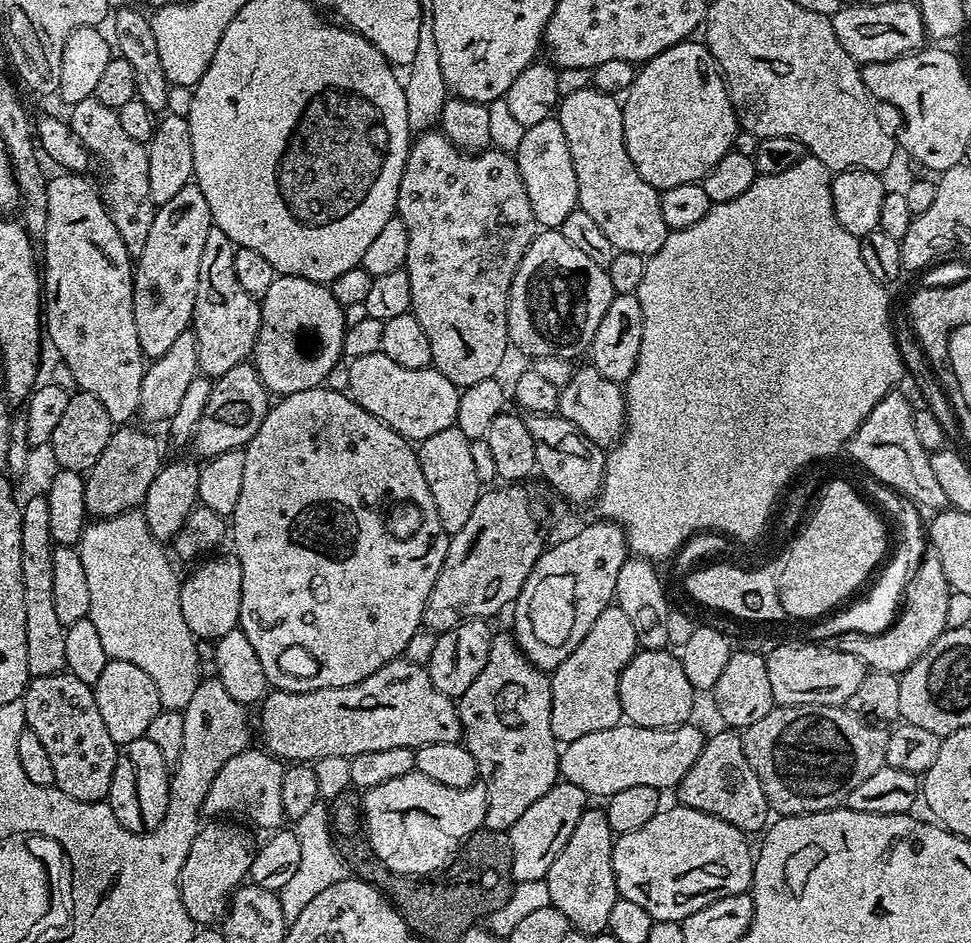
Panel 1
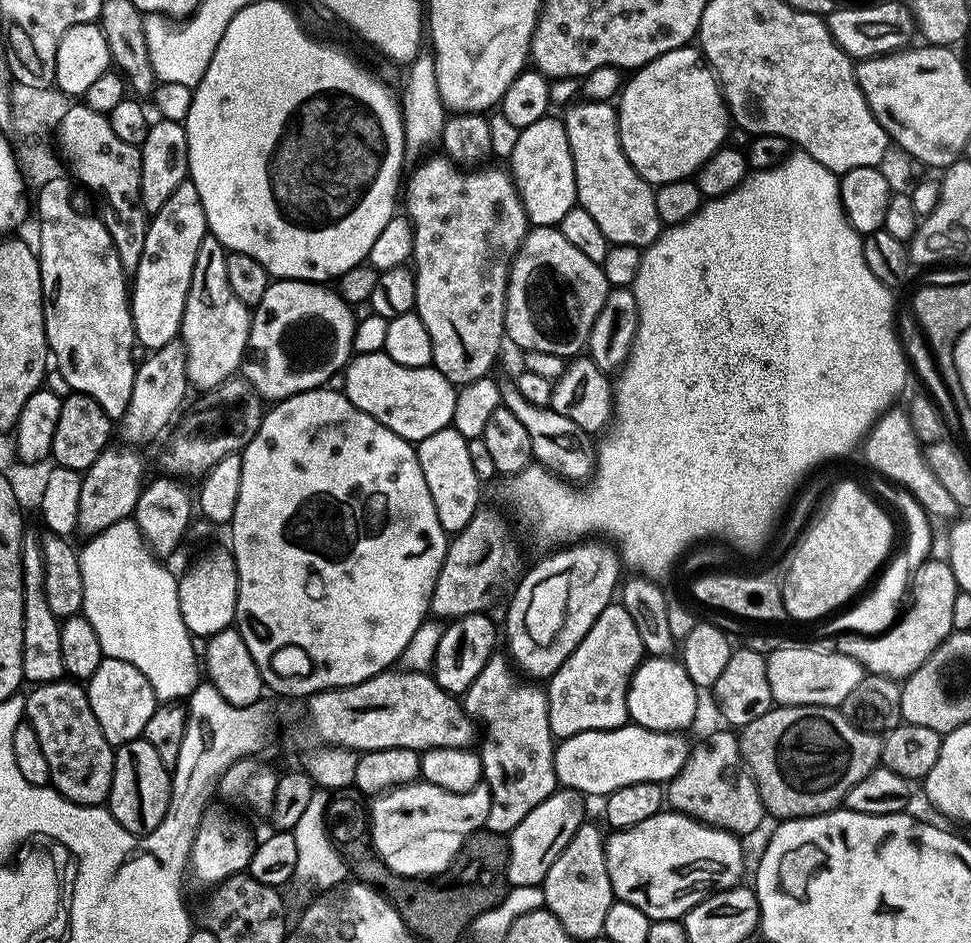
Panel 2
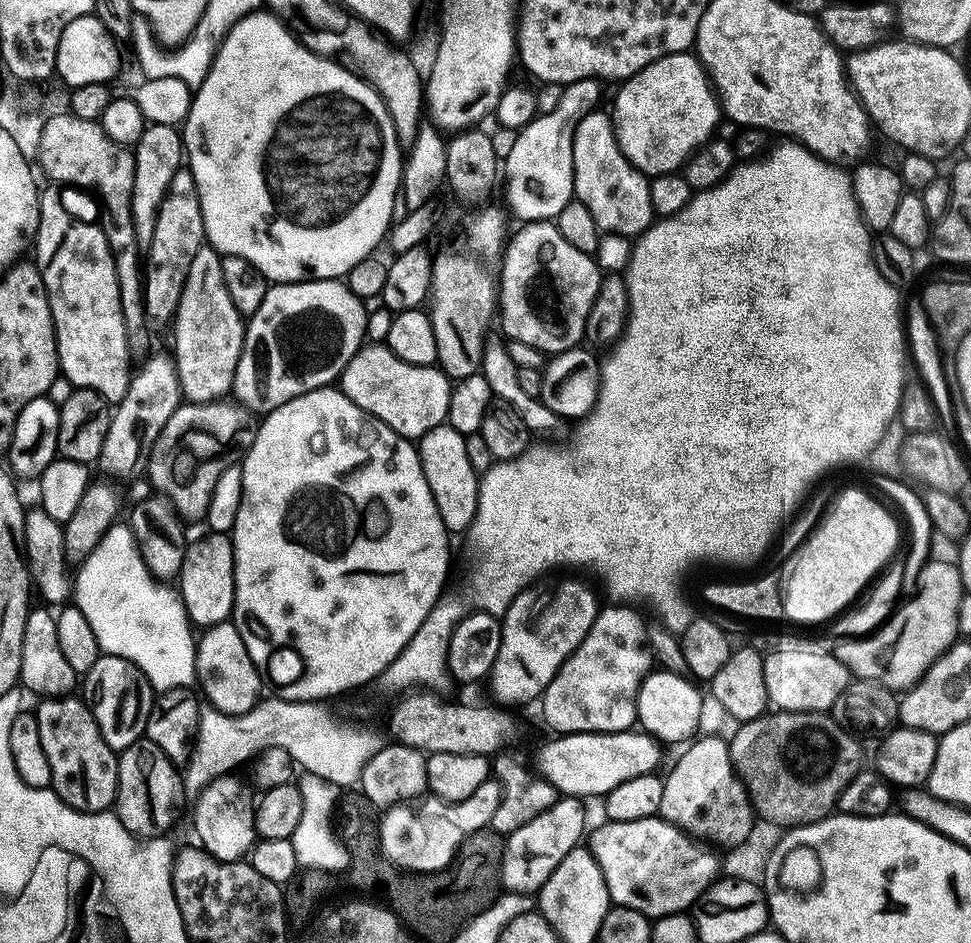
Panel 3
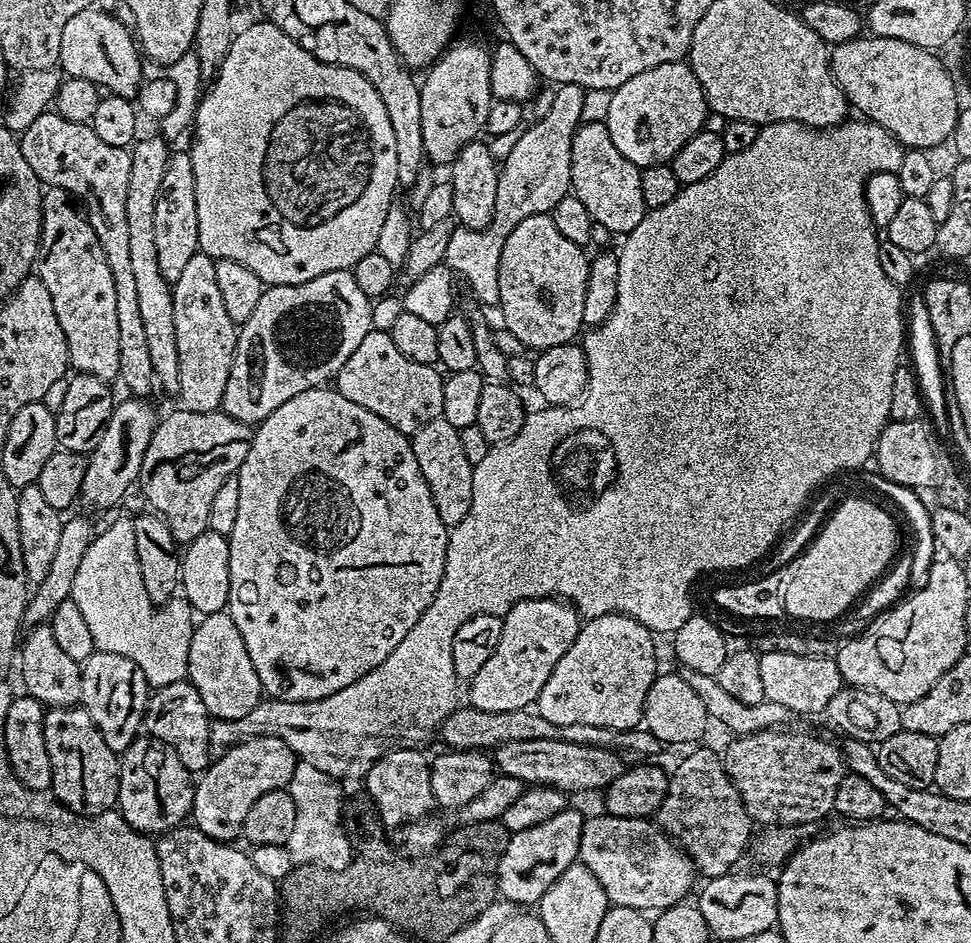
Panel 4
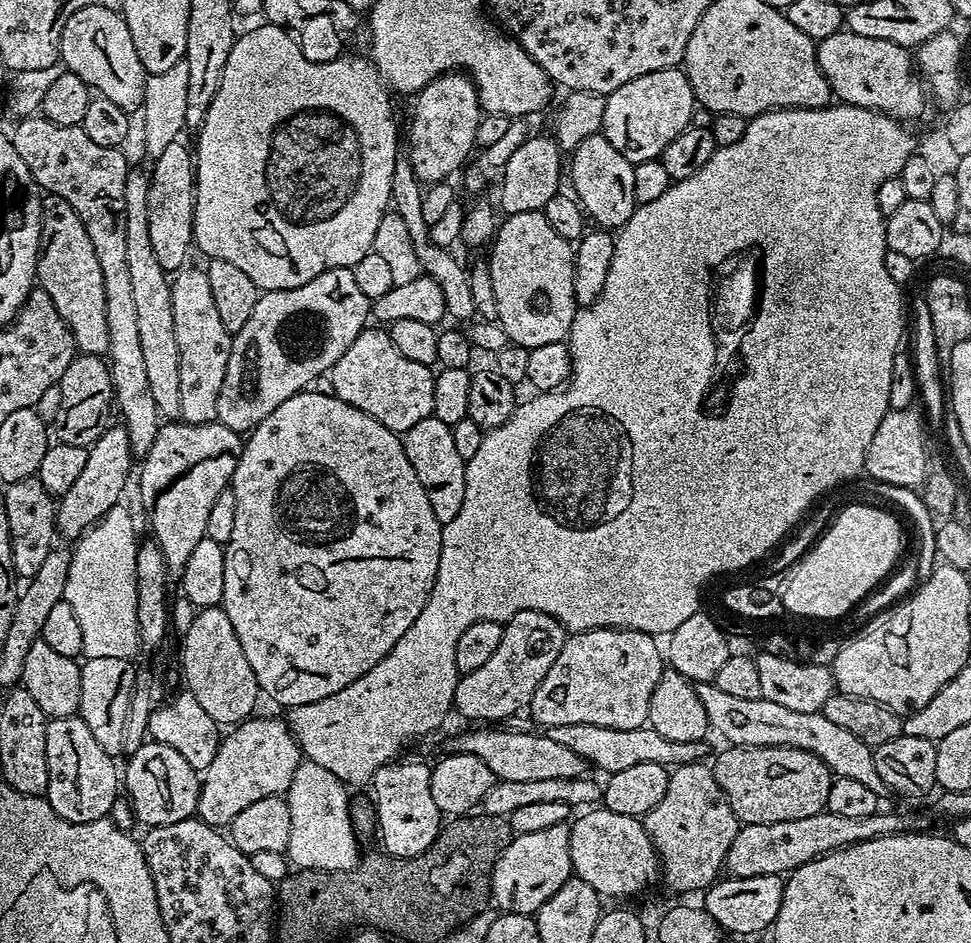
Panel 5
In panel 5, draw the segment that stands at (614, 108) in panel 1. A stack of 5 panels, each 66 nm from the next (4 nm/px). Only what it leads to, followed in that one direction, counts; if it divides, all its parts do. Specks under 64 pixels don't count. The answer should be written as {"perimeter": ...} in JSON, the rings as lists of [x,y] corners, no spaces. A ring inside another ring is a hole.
{"perimeter":[[[603,134],[586,137],[580,145],[570,152],[572,157],[572,188],[581,208],[584,209],[587,219],[593,225],[604,230],[619,230],[624,227],[637,208],[634,198],[634,166]]]}

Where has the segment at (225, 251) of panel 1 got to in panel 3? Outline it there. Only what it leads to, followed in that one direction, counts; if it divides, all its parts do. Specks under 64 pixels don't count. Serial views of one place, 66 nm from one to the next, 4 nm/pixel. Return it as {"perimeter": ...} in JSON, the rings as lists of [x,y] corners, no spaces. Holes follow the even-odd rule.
{"perimeter":[[[205,246],[194,254],[190,271],[182,286],[182,298],[176,307],[176,373],[180,395],[189,404],[211,404],[223,400],[236,380],[236,368],[241,367],[240,351],[244,349],[245,317],[230,302],[226,282],[222,279],[220,253]]]}

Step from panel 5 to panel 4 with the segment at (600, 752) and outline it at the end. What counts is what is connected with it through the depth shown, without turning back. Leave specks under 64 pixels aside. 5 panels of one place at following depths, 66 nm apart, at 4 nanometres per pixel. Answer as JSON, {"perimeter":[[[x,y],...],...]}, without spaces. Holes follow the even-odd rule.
{"perimeter":[[[460,706],[457,707],[456,711],[451,712],[446,718],[446,722],[442,722],[442,726],[440,727],[438,733],[439,739],[444,739],[449,749],[459,750],[462,752],[470,752],[473,750],[495,750],[500,747],[500,745],[505,744],[506,742],[538,742],[539,740],[561,740],[562,742],[574,742],[575,744],[581,744],[582,746],[591,746],[592,748],[610,748],[615,750],[617,753],[625,754],[624,752],[629,752],[630,755],[636,756],[632,758],[652,758],[656,751],[662,748],[660,741],[654,738],[654,734],[645,730],[643,727],[639,728],[630,728],[626,732],[616,732],[612,728],[603,728],[602,726],[578,726],[575,724],[574,726],[558,726],[554,722],[546,722],[546,718],[542,718],[540,713],[535,710],[529,710],[528,708],[523,708],[522,710],[502,710],[501,712],[491,712],[490,710],[478,710],[477,708],[471,706]]]}

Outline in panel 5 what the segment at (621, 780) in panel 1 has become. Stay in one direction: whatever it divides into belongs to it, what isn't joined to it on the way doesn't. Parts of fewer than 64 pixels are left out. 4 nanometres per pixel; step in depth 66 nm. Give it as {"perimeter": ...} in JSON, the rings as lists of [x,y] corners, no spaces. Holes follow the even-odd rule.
{"perimeter":[[[480,726],[477,732],[468,732],[456,740],[455,747],[477,756],[500,782],[542,782],[542,778],[574,778],[585,775],[586,761],[574,750],[554,742],[547,734],[535,736],[532,732],[507,732],[504,726]]]}

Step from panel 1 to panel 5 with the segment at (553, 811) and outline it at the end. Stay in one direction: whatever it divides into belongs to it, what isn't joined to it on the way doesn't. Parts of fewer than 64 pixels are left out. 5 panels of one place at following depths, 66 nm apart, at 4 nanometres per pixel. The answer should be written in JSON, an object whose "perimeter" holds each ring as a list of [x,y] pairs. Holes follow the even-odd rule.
{"perimeter":[[[568,824],[534,830],[534,834],[516,834],[492,871],[491,899],[500,912],[532,916],[572,875]]]}

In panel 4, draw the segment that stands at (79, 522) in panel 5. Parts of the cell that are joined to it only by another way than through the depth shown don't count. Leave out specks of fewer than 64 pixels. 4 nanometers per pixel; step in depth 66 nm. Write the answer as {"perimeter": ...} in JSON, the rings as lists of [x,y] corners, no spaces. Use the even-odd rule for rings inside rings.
{"perimeter":[[[127,398],[115,405],[112,409],[112,416],[108,419],[108,425],[105,426],[100,437],[96,439],[96,446],[87,457],[85,466],[85,477],[82,479],[79,499],[88,503],[92,508],[112,508],[140,479],[142,470],[142,458],[146,454],[146,446],[150,446],[152,431],[156,429],[158,416],[152,413],[152,408],[140,398]]]}

